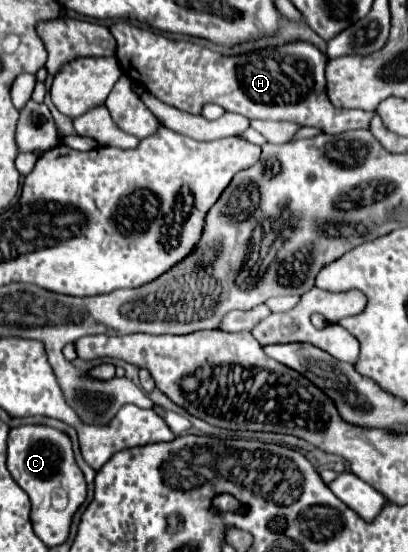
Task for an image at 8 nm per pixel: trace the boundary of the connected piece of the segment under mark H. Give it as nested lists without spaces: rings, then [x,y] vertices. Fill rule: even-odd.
[[[113,22],[119,64],[133,82],[141,84],[161,102],[189,114],[201,114],[205,104],[219,104],[249,120],[289,120],[315,126],[325,134],[369,128],[371,112],[335,108],[325,94],[325,66],[329,58],[311,42],[293,40],[277,48],[263,48],[239,56],[223,56],[185,40],[169,40],[127,22]]]

